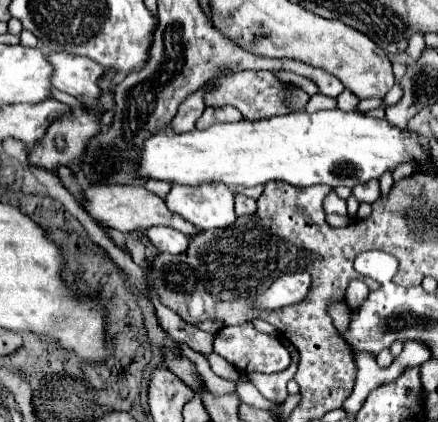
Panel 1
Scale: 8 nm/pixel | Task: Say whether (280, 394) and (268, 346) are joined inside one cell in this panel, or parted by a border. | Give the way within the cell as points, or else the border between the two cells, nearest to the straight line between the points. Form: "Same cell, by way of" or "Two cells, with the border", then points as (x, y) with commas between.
Two cells, with the border (240, 370), (271, 375), (272, 373), (280, 373), (280, 371), (288, 369), (292, 358), (291, 353), (282, 343), (282, 338)

